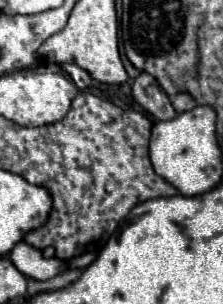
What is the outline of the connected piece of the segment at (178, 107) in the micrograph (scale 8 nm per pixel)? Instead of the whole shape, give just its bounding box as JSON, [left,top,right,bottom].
[172,94,196,114]

